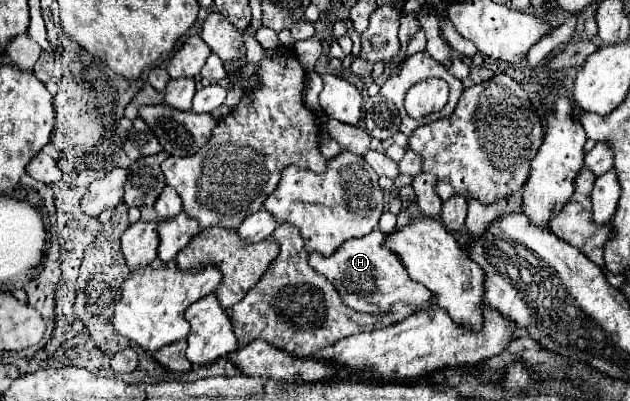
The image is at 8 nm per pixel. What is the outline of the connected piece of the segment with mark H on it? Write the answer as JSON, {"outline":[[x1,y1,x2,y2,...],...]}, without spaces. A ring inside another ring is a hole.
{"outline":[[372,230,368,236,352,238,344,242,332,256,322,256,320,252,312,252,308,258,308,264,322,276,328,278,328,282,334,284,344,304,358,312,388,312,388,308,394,302,410,302,418,310,432,308,430,298,432,292,410,280,404,264,400,264,400,258,382,246,384,234,380,230]]}

